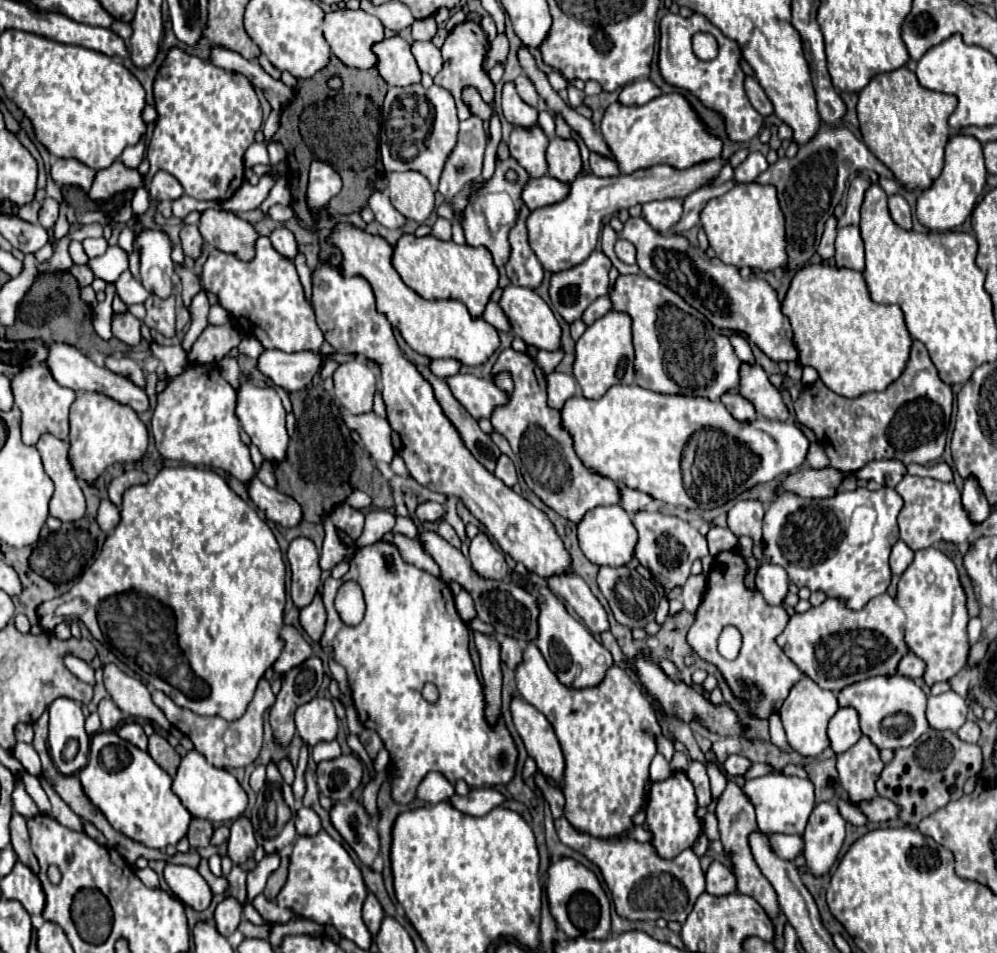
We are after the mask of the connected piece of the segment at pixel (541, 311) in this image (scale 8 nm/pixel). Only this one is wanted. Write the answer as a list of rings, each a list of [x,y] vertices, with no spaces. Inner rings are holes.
[[[509,284],[503,288],[499,306],[503,308],[515,336],[535,348],[557,350],[561,328],[551,308],[531,290]]]

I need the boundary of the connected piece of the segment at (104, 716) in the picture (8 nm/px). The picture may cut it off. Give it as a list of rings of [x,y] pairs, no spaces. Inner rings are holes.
[[[101,700],[99,706],[97,706],[97,714],[99,714],[101,724],[103,724],[101,730],[105,730],[105,732],[115,730],[123,720],[123,714],[121,714],[121,710],[117,708],[117,704],[113,700]]]

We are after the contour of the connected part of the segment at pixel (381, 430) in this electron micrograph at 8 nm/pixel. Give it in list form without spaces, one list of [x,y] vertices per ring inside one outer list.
[[[375,412],[359,414],[359,416],[343,416],[349,428],[357,430],[365,442],[367,452],[373,456],[375,462],[387,462],[391,464],[395,450],[391,446],[391,426],[385,418],[377,416]]]

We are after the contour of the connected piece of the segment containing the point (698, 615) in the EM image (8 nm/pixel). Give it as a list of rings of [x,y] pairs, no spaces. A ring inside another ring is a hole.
[[[737,550],[721,552],[719,556],[715,556],[709,572],[709,588],[695,612],[695,624],[687,634],[687,642],[703,660],[715,664],[721,670],[733,692],[749,700],[757,716],[767,718],[773,708],[779,710],[793,684],[799,682],[801,670],[785,656],[785,652],[775,642],[775,638],[787,626],[789,614],[783,606],[765,604],[763,596],[757,590],[747,590],[743,586],[745,572],[745,560]],[[727,622],[735,624],[743,634],[743,648],[735,660],[725,660],[717,650],[717,638]]]

